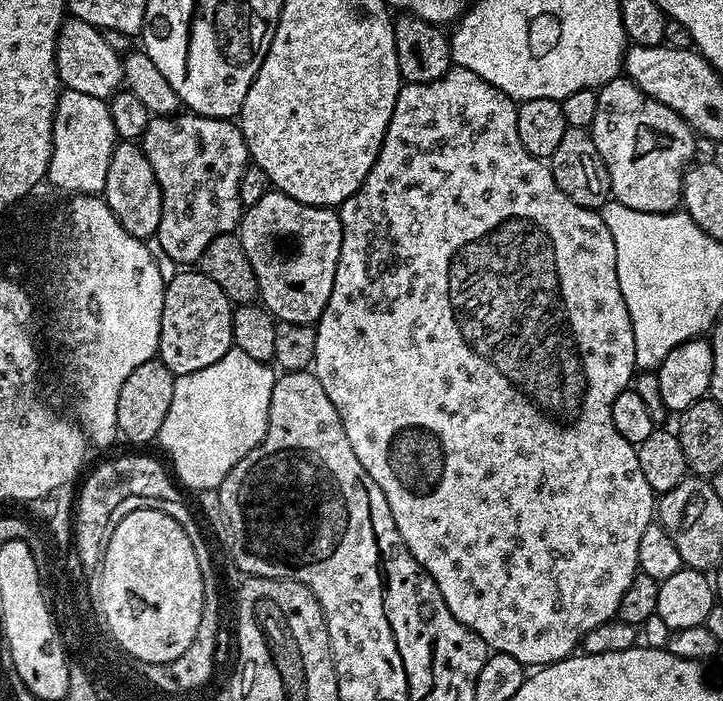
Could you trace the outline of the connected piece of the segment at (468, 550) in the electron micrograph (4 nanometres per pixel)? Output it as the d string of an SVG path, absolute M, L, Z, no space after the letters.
M455 66L442 78L438 78L438 82L404 84L401 87L398 98L394 102L394 114L390 118L390 126L386 130L380 153L370 174L366 174L360 189L350 198L346 198L338 208L342 222L342 250L338 258L330 298L322 310L320 319L314 325L316 345L312 368L318 382L322 382L322 390L326 390L330 402L334 402L342 418L346 438L350 438L350 446L354 446L354 454L358 454L358 462L362 462L366 474L370 474L370 478L378 482L382 494L386 494L390 514L394 514L396 529L404 539L404 545L438 586L450 614L454 614L454 618L465 624L472 632L477 632L487 642L492 652L510 654L510 658L518 658L518 662L525 666L543 666L556 664L559 660L573 655L587 632L602 626L602 622L613 619L619 613L622 594L626 594L630 582L638 575L638 541L642 538L646 526L654 523L654 493L650 482L646 482L642 474L642 466L638 466L636 448L630 442L626 442L626 438L622 438L618 430L614 430L614 418L610 418L610 406L614 406L614 398L618 398L618 394L622 394L624 389L633 383L634 373L637 371L634 358L634 330L630 326L630 314L626 310L626 302L618 286L614 238L599 211L570 202L570 198L566 198L566 194L562 194L562 190L554 182L551 167L545 161L531 156L522 146L522 142L518 142L517 107L517 101L512 100L502 90L490 86L490 82L478 78L478 74Z

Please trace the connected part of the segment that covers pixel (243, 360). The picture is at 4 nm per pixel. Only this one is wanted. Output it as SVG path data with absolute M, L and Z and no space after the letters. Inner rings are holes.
M235 346L222 354L218 362L210 362L210 366L194 370L194 374L176 377L174 398L170 398L170 410L166 410L166 422L162 422L158 444L168 451L172 459L171 471L184 488L193 488L196 492L219 489L226 474L230 474L230 470L234 470L234 466L238 466L238 462L242 462L242 458L246 458L246 454L262 442L270 414L270 394L276 385L276 378L277 373L271 363L250 358L250 354L242 354L242 350Z

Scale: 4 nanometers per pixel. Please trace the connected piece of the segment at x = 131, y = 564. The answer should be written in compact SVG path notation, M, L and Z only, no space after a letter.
M156 509L134 510L132 514L123 518L122 522L118 522L118 526L114 527L114 534L111 535L110 542L103 545L103 559L100 561L99 568L101 570L99 599L103 613L106 614L106 621L109 622L110 634L119 651L121 648L122 651L129 652L134 658L133 661L163 666L171 665L173 660L186 654L186 646L190 646L190 642L194 642L194 634L198 634L198 622L202 622L204 587L202 586L202 566L198 566L198 554L194 554L194 545L190 542L186 530L182 530L182 526L178 526L178 522L174 522L174 518L170 518L169 515Z

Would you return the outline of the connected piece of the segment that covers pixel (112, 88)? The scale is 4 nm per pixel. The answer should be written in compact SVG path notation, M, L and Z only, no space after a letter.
M75 18L65 19L56 39L56 69L64 88L94 94L94 98L108 100L121 91L124 84L124 61L113 47L109 47L103 31L90 22Z

